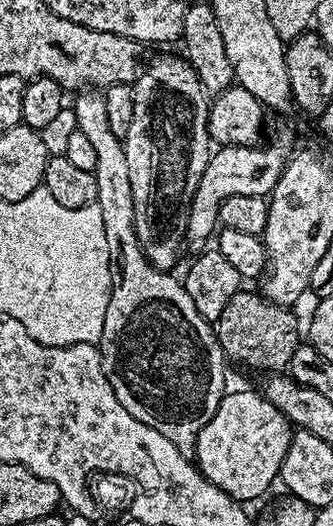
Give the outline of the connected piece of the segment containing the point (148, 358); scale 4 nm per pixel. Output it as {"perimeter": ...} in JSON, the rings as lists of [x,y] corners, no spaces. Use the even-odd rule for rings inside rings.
{"perimeter":[[[80,91],[75,94],[75,97],[74,108],[76,111],[77,130],[82,135],[86,135],[86,139],[90,139],[90,147],[94,147],[96,165],[93,167],[92,173],[98,183],[95,204],[98,207],[98,211],[102,211],[102,227],[106,230],[106,251],[110,251],[110,263],[112,264],[110,303],[106,303],[106,323],[102,323],[102,335],[98,342],[100,362],[104,368],[106,379],[110,379],[110,387],[114,387],[114,395],[118,395],[118,403],[122,403],[122,407],[126,407],[126,411],[130,411],[130,415],[134,415],[134,419],[146,423],[146,427],[154,427],[154,431],[166,435],[166,439],[170,439],[170,443],[174,443],[174,447],[178,447],[178,451],[182,451],[185,455],[188,455],[195,450],[196,440],[202,431],[202,427],[206,427],[206,423],[210,423],[210,419],[214,419],[214,411],[218,411],[218,403],[224,398],[226,392],[226,386],[224,386],[224,365],[226,366],[226,358],[216,338],[215,328],[213,328],[205,317],[198,315],[198,307],[194,307],[193,301],[190,300],[190,295],[186,291],[183,280],[179,276],[177,278],[172,277],[176,275],[173,275],[171,272],[154,268],[146,259],[146,255],[138,243],[138,235],[134,227],[134,194],[130,187],[130,170],[126,164],[124,142],[118,135],[114,135],[114,131],[110,127],[110,115],[106,115],[106,99],[103,92]]]}

